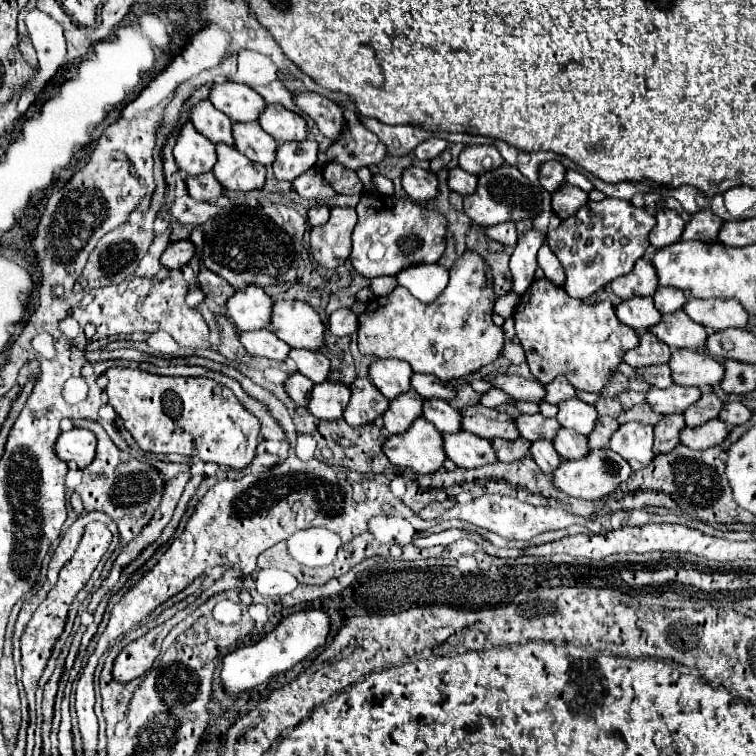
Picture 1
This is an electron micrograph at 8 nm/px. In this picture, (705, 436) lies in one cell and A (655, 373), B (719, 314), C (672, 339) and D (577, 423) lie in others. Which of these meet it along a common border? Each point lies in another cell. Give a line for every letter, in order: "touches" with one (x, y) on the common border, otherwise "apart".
A: apart
B: apart
C: apart
D: apart

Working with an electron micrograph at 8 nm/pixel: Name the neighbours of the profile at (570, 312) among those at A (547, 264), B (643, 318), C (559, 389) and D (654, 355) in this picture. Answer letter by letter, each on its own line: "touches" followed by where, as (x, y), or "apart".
A: touches (551, 281)
B: touches (624, 322)
C: touches (565, 378)
D: touches (631, 348)

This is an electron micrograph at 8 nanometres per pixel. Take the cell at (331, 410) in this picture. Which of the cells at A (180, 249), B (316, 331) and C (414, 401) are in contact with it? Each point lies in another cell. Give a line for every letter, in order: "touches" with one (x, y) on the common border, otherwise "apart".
A: apart
B: apart
C: apart

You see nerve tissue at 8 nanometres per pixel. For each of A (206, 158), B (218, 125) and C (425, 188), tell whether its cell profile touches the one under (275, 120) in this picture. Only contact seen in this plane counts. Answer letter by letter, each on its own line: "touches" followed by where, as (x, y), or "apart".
A: apart
B: apart
C: apart

